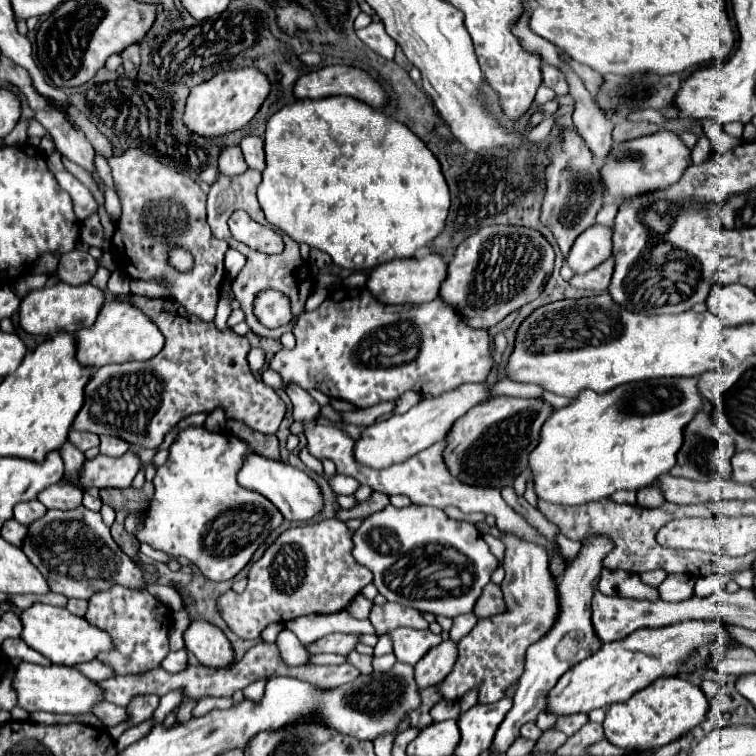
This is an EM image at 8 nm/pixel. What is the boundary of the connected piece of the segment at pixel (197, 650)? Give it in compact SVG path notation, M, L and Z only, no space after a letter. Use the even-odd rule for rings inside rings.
M196 619L184 631L184 647L202 665L222 669L230 667L234 661L234 649L226 635L212 623Z

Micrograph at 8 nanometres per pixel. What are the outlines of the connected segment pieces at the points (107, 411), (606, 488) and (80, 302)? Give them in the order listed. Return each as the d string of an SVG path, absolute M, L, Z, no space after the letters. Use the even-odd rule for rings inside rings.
M134 297L130 303L138 305L164 333L166 345L164 349L152 357L150 361L128 361L120 365L104 365L96 369L94 377L86 385L86 401L74 419L76 431L88 431L96 435L114 435L124 439L130 445L140 445L144 449L156 449L168 431L172 431L180 419L194 413L212 413L216 407L222 407L228 419L242 421L254 431L260 433L276 433L284 415L286 403L280 395L268 387L262 379L256 379L250 373L246 355L250 351L250 341L242 335L236 335L232 329L220 331L214 321L202 321L190 315L178 301L172 299L148 299Z
M690 377L690 379L650 379L650 381L638 381L638 383L630 383L630 385L620 385L620 387L612 389L610 393L594 393L592 389L584 389L578 395L578 399L574 399L570 405L566 405L562 409L556 409L552 413L552 417L542 427L538 447L528 457L532 479L534 479L534 491L536 491L538 499L544 499L544 501L554 503L554 505L584 505L584 503L592 503L592 501L600 501L604 497L610 497L618 489L638 491L642 487L648 487L660 475L668 473L674 467L674 459L676 459L674 455L678 453L678 449L680 449L680 445L684 441L682 429L688 425L690 417L694 417L702 409L702 395L700 395L700 391L696 387L696 381L698 379L694 379L694 377Z
M62 281L54 285L46 285L42 289L34 289L20 299L18 309L18 325L30 335L52 335L60 329L68 333L76 333L82 327L90 327L96 321L98 309L104 305L104 293L90 283L84 285L66 285Z

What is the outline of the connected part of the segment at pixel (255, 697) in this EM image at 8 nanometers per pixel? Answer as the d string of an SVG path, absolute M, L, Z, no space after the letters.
M265 680L252 683L243 690L244 697L254 702L260 701L264 696L266 683Z

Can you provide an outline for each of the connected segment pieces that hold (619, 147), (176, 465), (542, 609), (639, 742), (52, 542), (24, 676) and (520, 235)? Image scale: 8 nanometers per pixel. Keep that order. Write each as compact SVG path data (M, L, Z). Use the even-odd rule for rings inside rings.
M658 131L654 135L638 137L626 143L614 143L612 151L600 167L600 177L606 187L606 201L620 207L638 193L654 193L658 189L670 187L682 177L684 169L688 167L688 157L690 151L672 131Z
M204 427L180 431L168 461L156 471L154 497L134 537L174 559L186 557L212 581L232 579L284 519L266 497L238 485L236 473L248 453L246 443L230 433L210 433Z
M504 535L502 541L506 545L506 555L502 561L506 579L500 587L508 609L506 613L494 615L490 619L480 619L476 627L458 643L460 655L452 673L436 685L442 699L458 701L474 687L478 689L478 703L494 703L502 699L506 689L514 685L524 671L526 649L534 641L540 641L554 627L558 617L558 583L550 573L546 549L514 535Z
M662 677L634 693L628 701L610 705L604 719L604 735L612 745L622 749L654 751L690 733L704 721L706 713L708 699L694 681L684 677Z
M76 507L70 511L46 511L28 527L20 547L32 565L46 577L50 591L68 599L90 599L94 593L110 589L116 583L130 589L144 589L140 569L114 543L110 529L102 523L100 513L88 511L86 507Z
M20 663L12 687L16 691L16 707L32 713L32 711L50 711L50 713L90 713L92 707L102 701L102 691L96 687L94 681L84 677L72 667L66 665L34 665L34 663Z
M488 225L456 247L440 297L474 329L490 329L506 315L534 301L554 269L554 249L542 233L528 227Z

